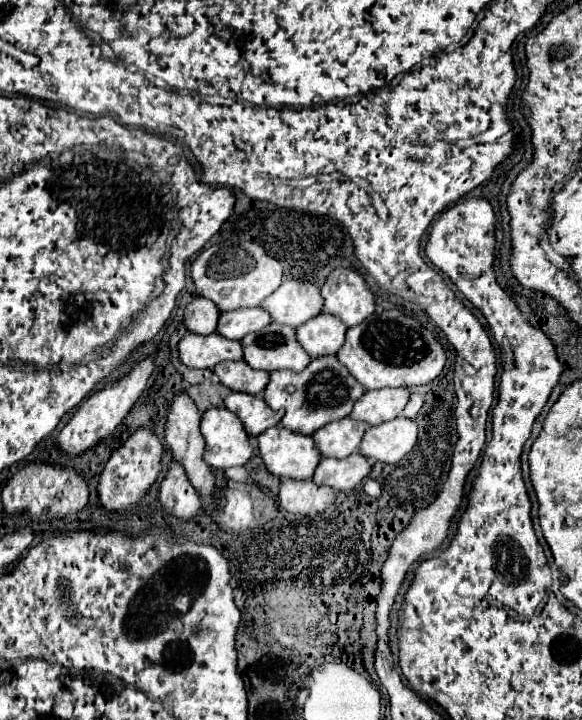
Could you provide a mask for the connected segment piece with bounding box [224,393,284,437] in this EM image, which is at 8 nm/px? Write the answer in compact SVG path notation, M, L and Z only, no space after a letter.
M230 393L224 399L224 407L240 417L246 433L252 437L278 425L284 415L284 411L268 409L268 405L264 405L260 395L248 395L248 393Z

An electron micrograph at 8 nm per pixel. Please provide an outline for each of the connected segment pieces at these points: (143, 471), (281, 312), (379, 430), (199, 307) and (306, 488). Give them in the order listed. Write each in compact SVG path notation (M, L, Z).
M146 427L138 429L116 453L112 453L110 461L106 463L98 483L100 503L108 511L122 511L122 509L134 507L140 501L142 493L156 481L160 473L162 453L164 453L164 447L160 439L152 433L152 429L146 429Z
M284 281L272 295L268 295L262 305L274 323L300 327L308 319L322 311L320 289L304 281Z
M396 417L384 425L368 427L358 453L380 463L398 463L416 445L416 439L416 423L406 417Z
M196 297L184 311L184 325L196 335L210 335L216 331L216 321L220 311L216 305L204 297Z
M284 479L278 491L280 507L288 513L316 515L334 503L336 493L328 487L318 487L312 481Z

